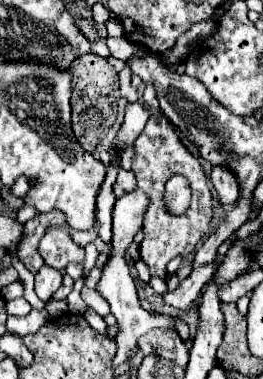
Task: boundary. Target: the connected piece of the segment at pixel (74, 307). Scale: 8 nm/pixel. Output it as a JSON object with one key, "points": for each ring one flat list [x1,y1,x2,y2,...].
{"points":[[85,276,75,281,73,290,67,297,69,311,73,314,82,315,84,311,86,311,86,309,88,308,85,302,81,299,81,295,80,295,80,291,84,286,84,278]]}

